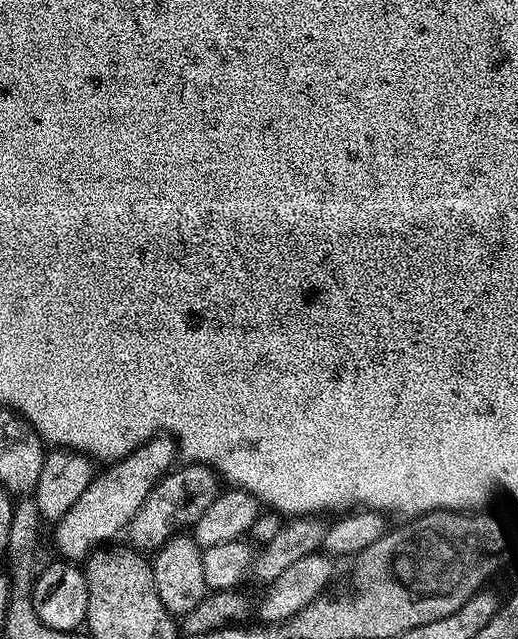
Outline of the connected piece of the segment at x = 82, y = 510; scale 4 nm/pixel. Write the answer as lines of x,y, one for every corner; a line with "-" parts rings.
162,433
139,444
130,455
110,462
106,466
109,468
102,475
101,472
94,474
91,485
87,485
79,501
75,501
71,509
67,509
63,518
56,520
60,558
65,561
84,560
90,552
100,548
97,547
100,543
115,538
120,531
122,534
135,517
135,513
143,509
143,503
147,501
157,483
174,470
178,462
176,459
179,459
178,440

